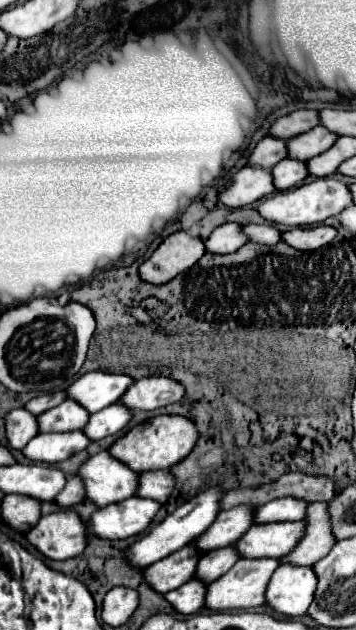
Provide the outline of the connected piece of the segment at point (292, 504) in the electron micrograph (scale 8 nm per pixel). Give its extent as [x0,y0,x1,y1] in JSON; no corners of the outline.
[255,496,309,524]

